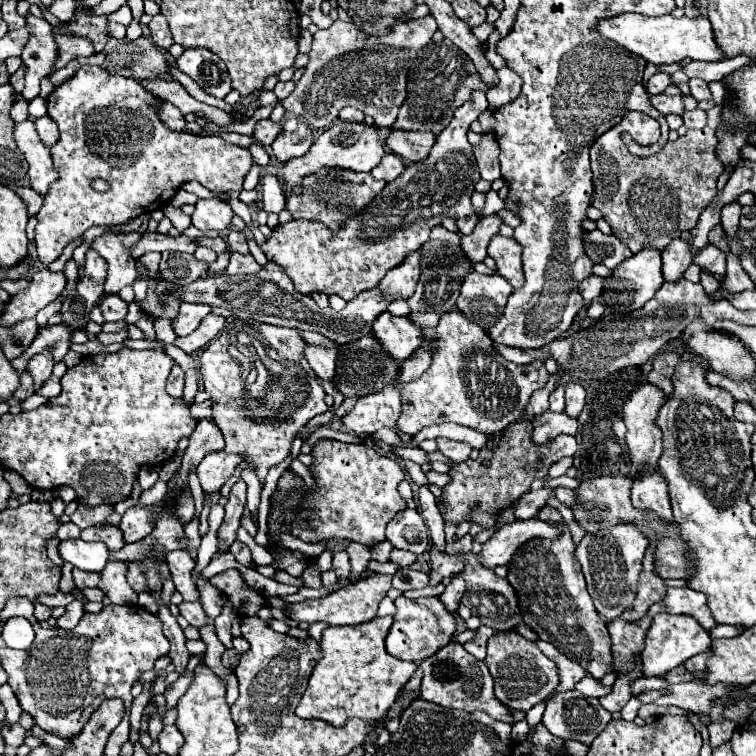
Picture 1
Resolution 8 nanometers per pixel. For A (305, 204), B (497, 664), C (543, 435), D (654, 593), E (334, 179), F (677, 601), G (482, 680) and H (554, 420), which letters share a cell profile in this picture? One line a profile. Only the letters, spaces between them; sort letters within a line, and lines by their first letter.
A E
B
C H
D
F
G

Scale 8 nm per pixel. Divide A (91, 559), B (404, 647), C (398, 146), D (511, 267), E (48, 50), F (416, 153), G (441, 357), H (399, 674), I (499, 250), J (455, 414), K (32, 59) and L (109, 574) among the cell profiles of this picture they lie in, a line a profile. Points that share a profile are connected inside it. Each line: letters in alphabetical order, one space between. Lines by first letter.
A
B
C F
D I
E K
G J
H
L

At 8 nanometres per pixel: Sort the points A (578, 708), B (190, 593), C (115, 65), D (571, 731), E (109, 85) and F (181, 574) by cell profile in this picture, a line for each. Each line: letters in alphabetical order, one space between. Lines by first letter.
A D
B F
C
E

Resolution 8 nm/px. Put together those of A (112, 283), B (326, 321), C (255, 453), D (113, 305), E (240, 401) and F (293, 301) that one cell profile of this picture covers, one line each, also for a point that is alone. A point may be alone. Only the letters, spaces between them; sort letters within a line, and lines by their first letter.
A
B F
C E
D

